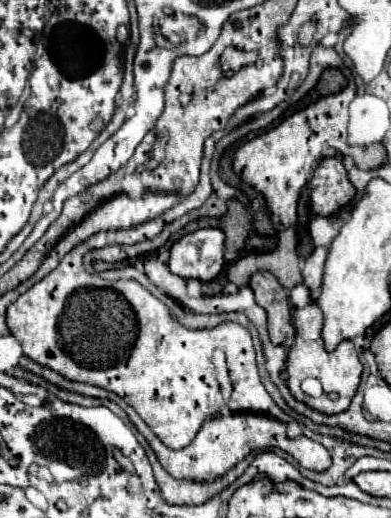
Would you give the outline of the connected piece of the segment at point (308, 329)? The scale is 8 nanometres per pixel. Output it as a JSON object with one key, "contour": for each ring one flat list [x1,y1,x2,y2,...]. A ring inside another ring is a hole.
{"contour":[[309,303,307,307,303,309,295,309,293,313,293,325,297,329,297,335,295,335,295,345,289,349,289,355,287,355,287,385,291,389,291,393,303,401,305,405,321,411,321,413,327,413,327,415,333,415,333,413,341,413,341,411,347,411,349,409,349,403,357,391,357,385,359,385,359,377,361,377,361,363,359,363,359,357,357,357,357,351,353,347,351,341,345,341,341,343,335,351,327,353,325,347,323,347,323,339,321,339,321,323,323,323,323,313,319,309,319,305,315,303],[307,377,315,377,321,381,323,385,323,395,321,397,309,397,301,391,301,381,307,379],[329,393,335,393,337,399,329,399]]}

